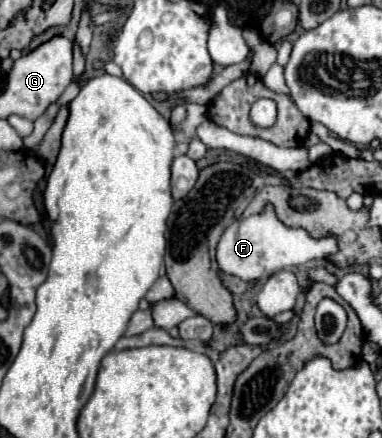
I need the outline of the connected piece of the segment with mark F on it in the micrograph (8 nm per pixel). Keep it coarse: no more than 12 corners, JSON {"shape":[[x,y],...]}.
{"shape":[[273,209],[235,221],[221,271],[245,281],[335,253],[333,237],[285,227]]}

